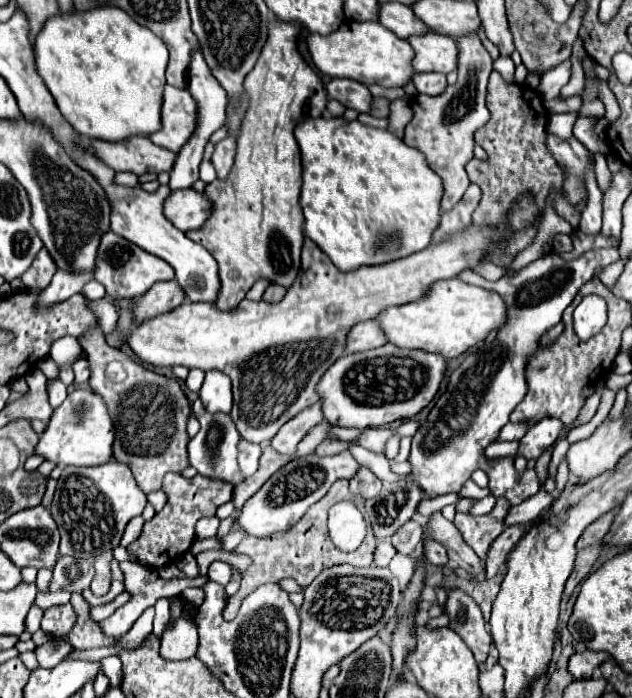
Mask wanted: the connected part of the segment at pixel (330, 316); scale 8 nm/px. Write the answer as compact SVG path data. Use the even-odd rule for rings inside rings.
M466 225L462 231L446 237L440 243L428 245L422 253L414 253L402 261L390 261L386 265L362 267L350 273L340 271L330 257L308 237L304 237L302 247L302 271L296 283L288 289L286 297L280 303L266 303L266 301L248 301L244 299L236 309L220 311L214 303L182 303L176 309L146 319L142 325L134 323L132 305L136 299L118 299L118 331L122 333L126 345L134 351L134 355L142 363L162 365L162 367L188 367L188 369L202 369L202 371L222 371L232 379L232 393L234 393L234 407L232 407L232 421L242 439L252 443L268 443L278 429L290 421L296 413L318 401L316 385L320 377L334 365L342 355L346 355L346 335L348 331L368 319L376 319L382 311L394 305L404 305L422 299L436 281L454 279L462 271L472 269L480 263L494 243L504 243L506 233L494 227L480 227L480 225Z

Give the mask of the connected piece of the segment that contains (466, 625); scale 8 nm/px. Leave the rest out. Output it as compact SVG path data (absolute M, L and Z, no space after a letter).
M460 589L450 590L444 613L450 619L448 629L456 631L464 639L474 653L476 663L484 663L490 649L490 633L486 631L486 621L476 601Z

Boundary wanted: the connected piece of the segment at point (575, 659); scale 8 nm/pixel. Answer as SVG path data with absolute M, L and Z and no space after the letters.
M582 651L582 653L574 653L568 661L568 669L574 675L574 679L584 679L584 677L592 677L592 671L604 663L606 659L610 659L608 653L602 651Z

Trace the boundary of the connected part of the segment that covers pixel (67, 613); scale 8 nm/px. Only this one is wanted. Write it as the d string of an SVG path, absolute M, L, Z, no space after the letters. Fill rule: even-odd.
M70 603L56 605L44 611L42 629L46 633L52 633L52 636L62 637L64 633L68 633L70 627L74 627L74 621L76 621L76 613Z

